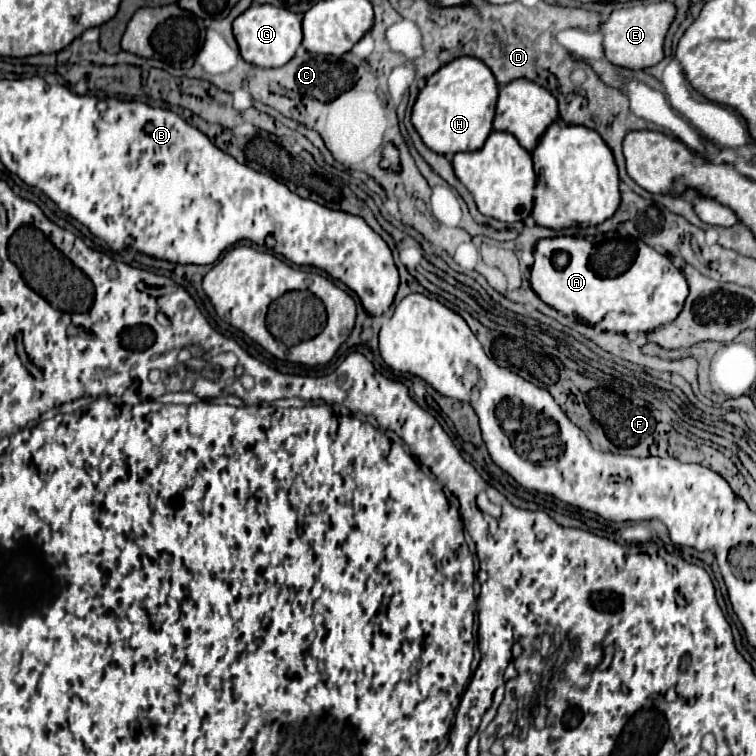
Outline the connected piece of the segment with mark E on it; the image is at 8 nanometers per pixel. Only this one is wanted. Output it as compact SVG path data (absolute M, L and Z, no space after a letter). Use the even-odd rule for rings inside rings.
M656 2L656 4L642 4L632 8L614 10L606 22L600 24L600 34L604 38L602 48L606 60L620 68L630 70L644 70L648 66L658 64L664 58L664 36L676 16L676 8L672 2Z

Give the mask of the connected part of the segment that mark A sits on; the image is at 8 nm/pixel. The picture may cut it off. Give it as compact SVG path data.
M616 232L598 236L558 236L540 240L534 252L534 266L530 270L532 290L554 310L574 316L586 326L598 326L606 332L648 332L662 324L676 320L688 296L688 282L684 274L660 252L642 240L620 236Z

